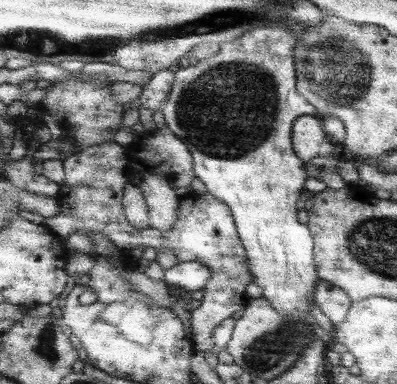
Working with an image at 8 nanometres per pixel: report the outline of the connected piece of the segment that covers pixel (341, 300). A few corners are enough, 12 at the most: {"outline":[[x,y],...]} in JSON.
{"outline":[[319,283],[315,301],[335,327],[347,321],[351,297],[331,283]]}

